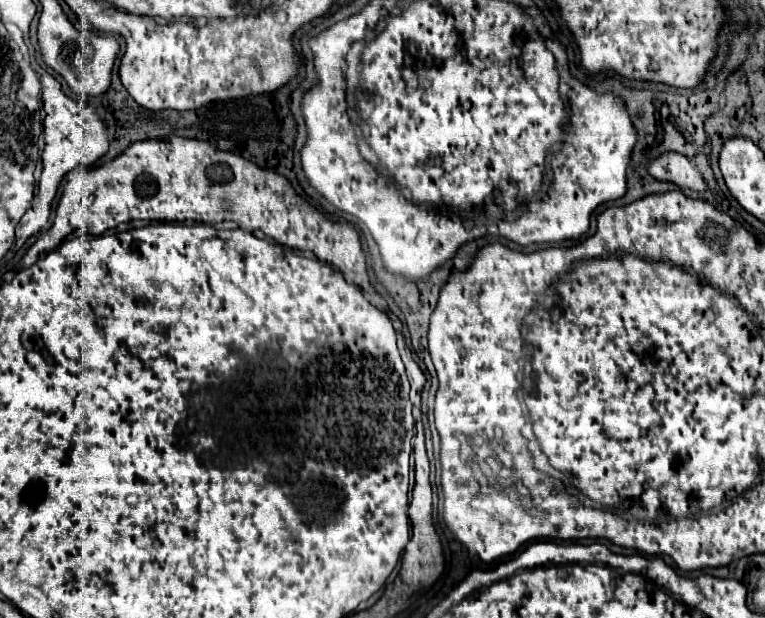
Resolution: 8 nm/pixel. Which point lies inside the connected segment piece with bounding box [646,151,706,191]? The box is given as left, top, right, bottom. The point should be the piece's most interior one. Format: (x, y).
(673, 167)

